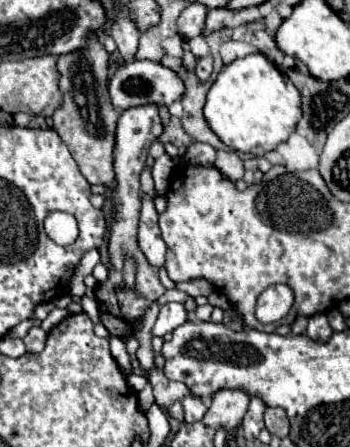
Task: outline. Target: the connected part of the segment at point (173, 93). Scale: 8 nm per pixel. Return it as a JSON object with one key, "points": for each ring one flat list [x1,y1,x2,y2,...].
{"points":[[134,59,132,63,128,65,122,65,116,75,110,79,110,85,108,85,108,91,110,91,110,99,112,99,112,105,116,109,128,109,128,107,136,107,136,105,170,105,174,101,178,101,186,87,184,87,184,81,180,79,180,75,156,61,138,61]]}

